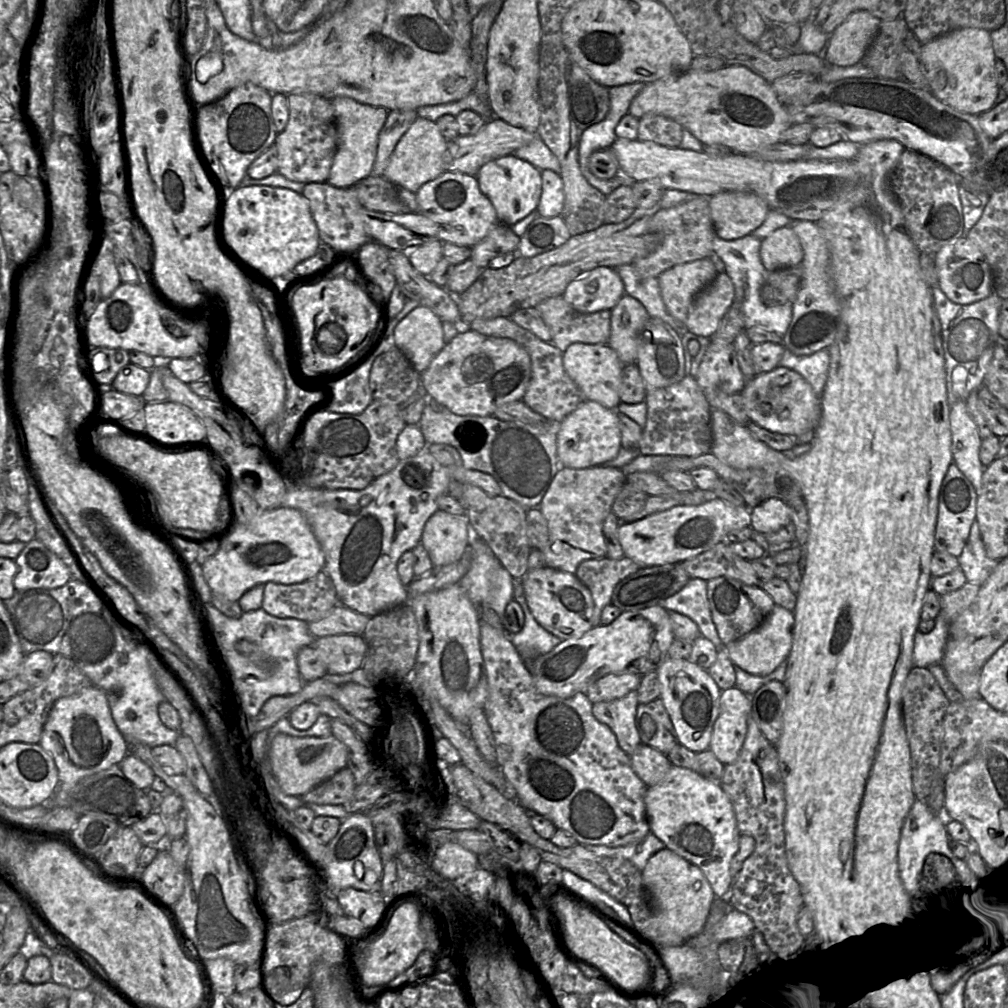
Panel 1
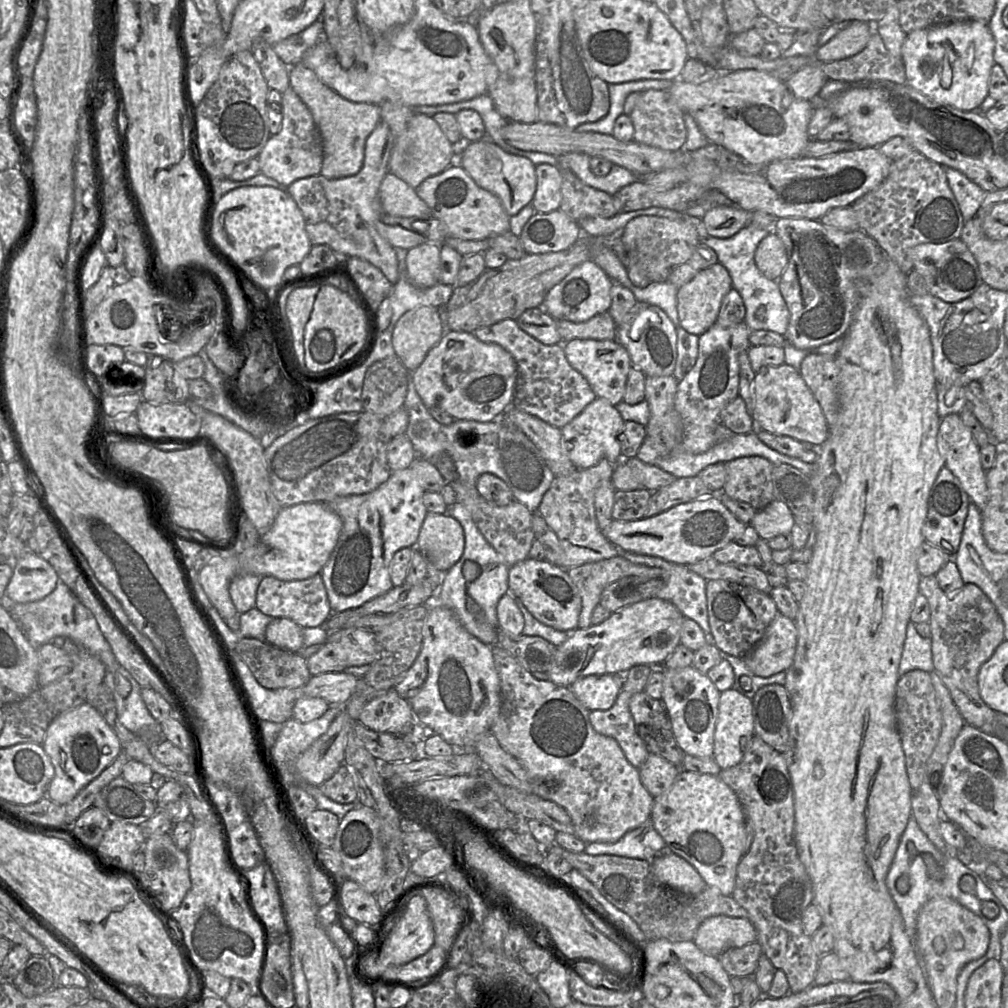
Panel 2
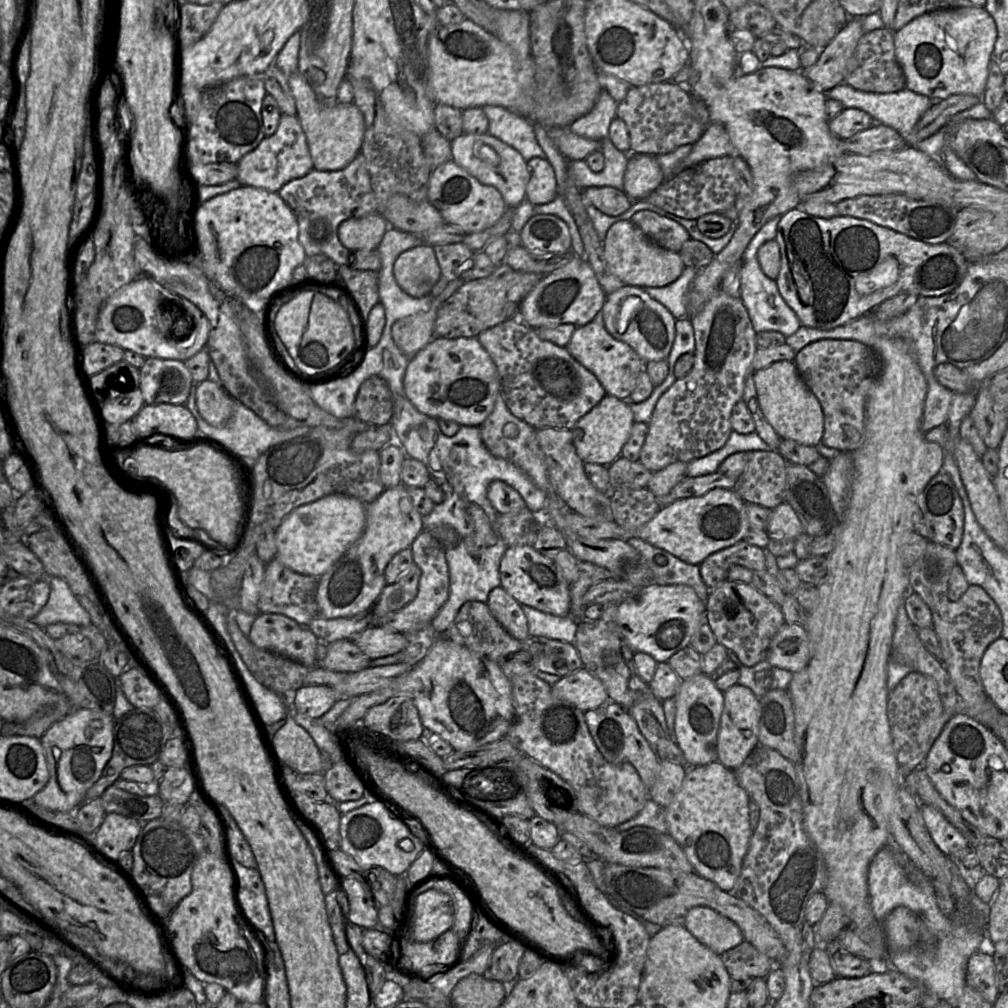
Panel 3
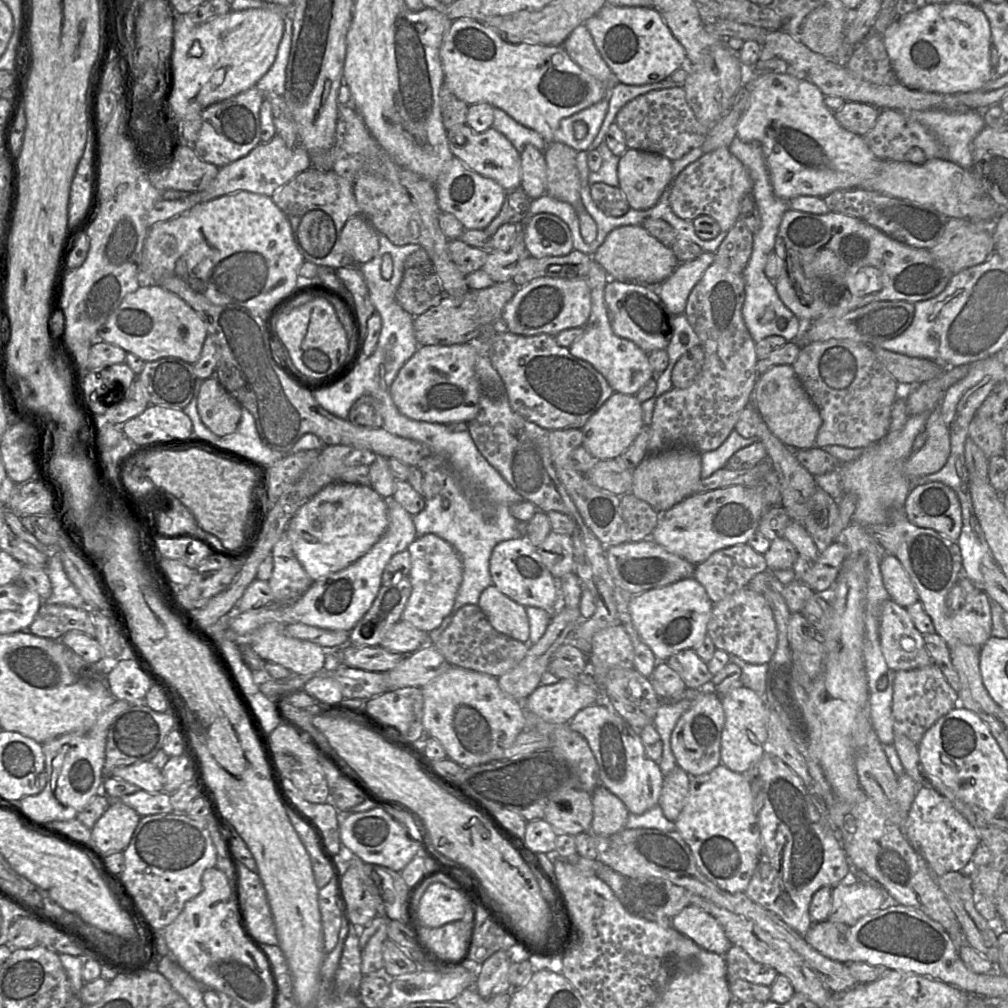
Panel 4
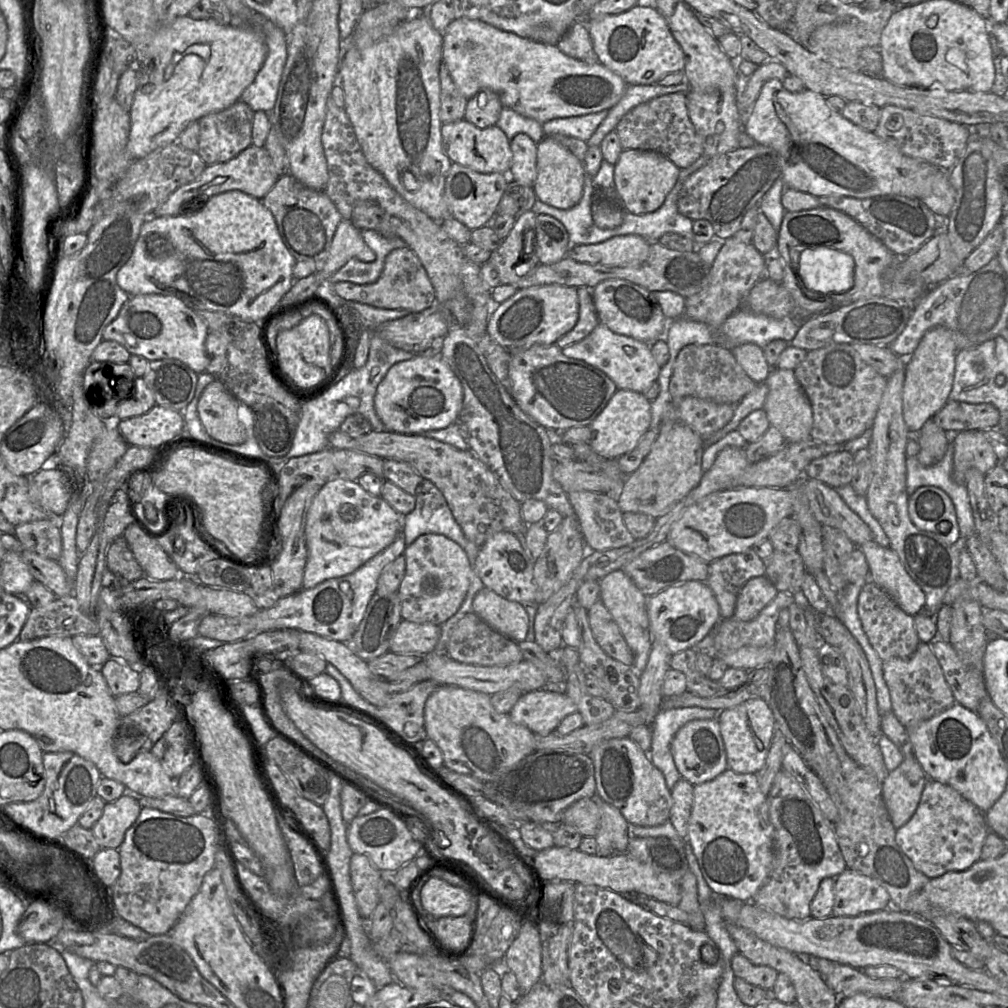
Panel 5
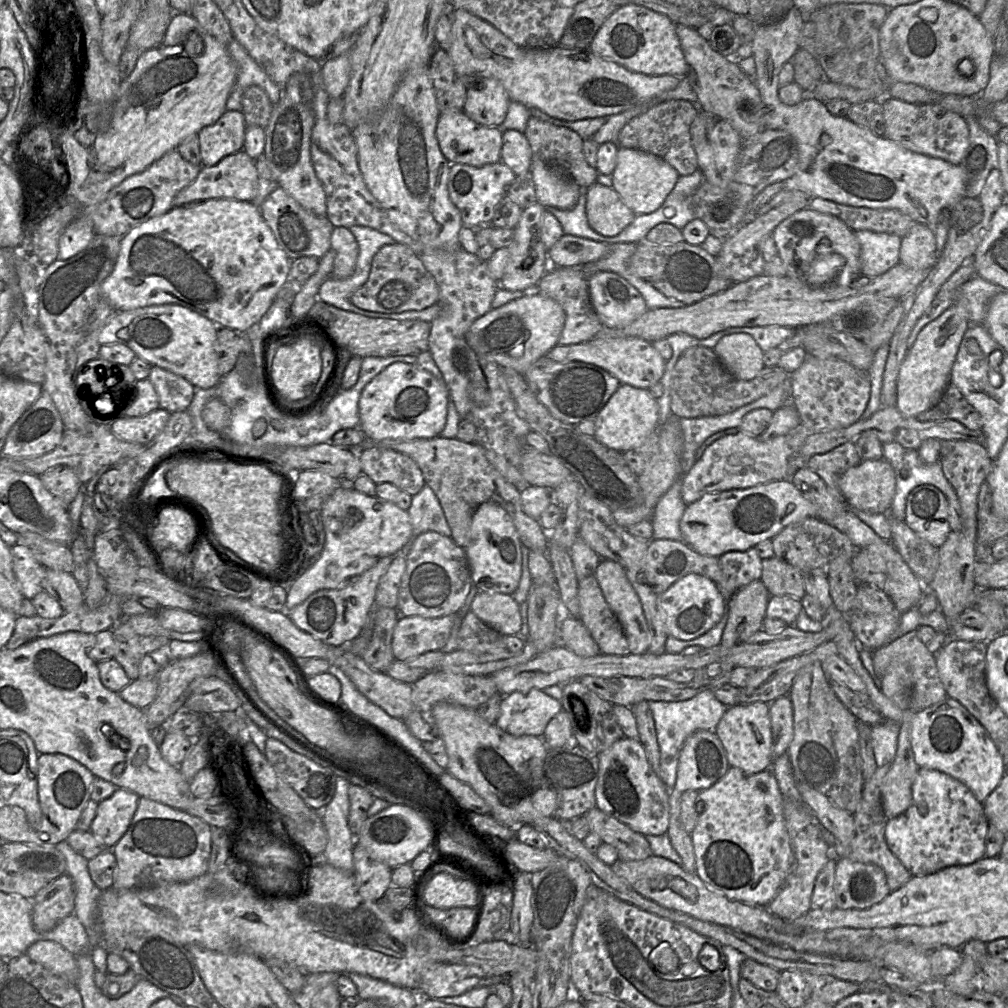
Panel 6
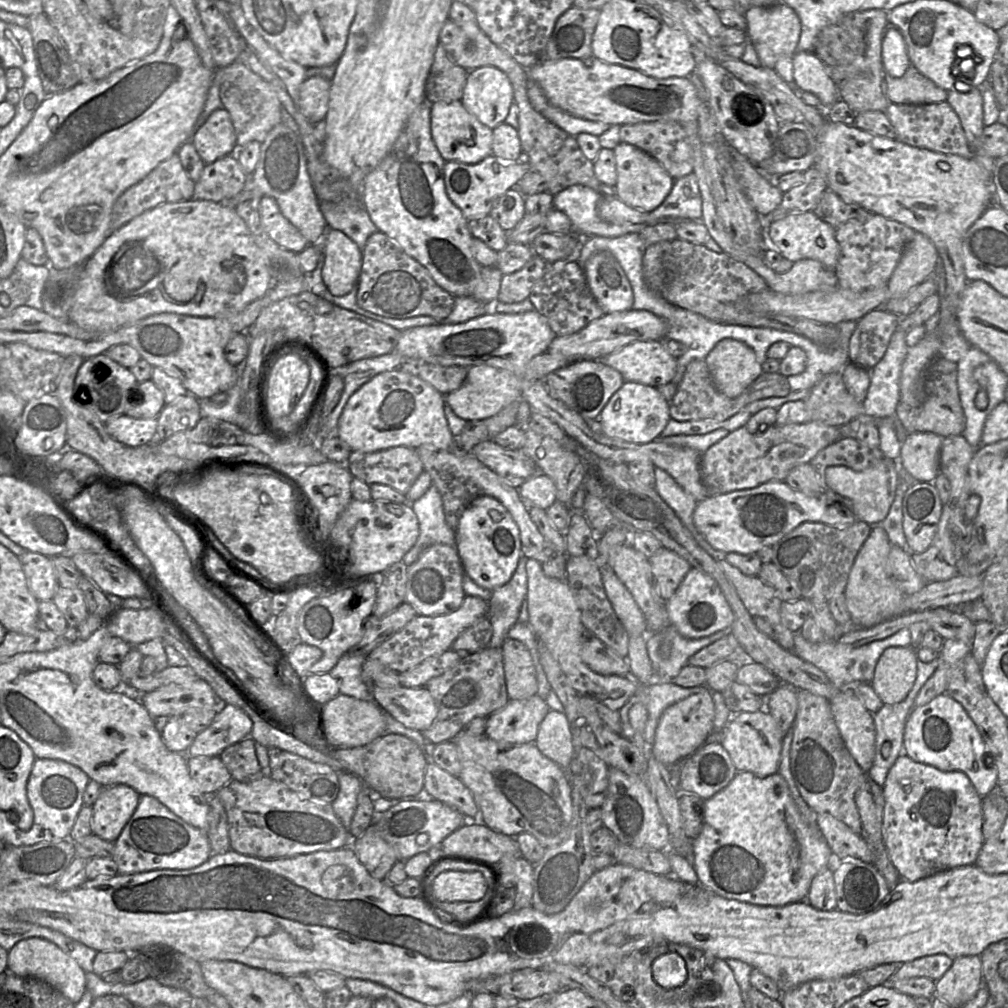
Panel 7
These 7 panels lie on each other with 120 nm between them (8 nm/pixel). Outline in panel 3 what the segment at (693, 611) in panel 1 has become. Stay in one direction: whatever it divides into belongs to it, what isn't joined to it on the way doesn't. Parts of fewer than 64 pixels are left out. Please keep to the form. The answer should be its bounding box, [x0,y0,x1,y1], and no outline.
[627,537,710,602]

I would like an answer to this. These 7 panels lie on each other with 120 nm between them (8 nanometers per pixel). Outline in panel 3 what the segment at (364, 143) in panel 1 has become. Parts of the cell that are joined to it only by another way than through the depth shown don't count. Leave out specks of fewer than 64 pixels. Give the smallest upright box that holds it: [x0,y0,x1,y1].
[289,70,364,171]

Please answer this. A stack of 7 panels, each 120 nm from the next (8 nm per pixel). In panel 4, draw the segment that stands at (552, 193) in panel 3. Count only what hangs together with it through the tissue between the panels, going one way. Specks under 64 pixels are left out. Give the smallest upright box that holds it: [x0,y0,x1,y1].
[520,145,547,200]

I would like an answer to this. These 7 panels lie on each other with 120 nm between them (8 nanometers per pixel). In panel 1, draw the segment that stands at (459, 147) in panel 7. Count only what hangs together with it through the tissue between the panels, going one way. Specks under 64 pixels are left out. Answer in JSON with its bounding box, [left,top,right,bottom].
[476,155,542,226]

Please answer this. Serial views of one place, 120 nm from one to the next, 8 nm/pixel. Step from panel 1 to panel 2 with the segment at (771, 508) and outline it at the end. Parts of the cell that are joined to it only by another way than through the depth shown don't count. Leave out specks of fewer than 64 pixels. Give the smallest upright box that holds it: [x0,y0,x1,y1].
[750,499,795,540]

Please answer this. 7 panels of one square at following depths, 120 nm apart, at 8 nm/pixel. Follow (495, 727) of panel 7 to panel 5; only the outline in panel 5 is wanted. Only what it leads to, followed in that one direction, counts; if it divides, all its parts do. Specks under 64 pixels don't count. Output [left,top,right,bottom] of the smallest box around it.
[509,689,577,736]

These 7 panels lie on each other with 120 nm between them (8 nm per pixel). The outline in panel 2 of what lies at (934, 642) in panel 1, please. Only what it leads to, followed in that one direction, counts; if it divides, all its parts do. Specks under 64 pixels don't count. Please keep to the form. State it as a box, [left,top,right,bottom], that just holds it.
[898,622,934,677]

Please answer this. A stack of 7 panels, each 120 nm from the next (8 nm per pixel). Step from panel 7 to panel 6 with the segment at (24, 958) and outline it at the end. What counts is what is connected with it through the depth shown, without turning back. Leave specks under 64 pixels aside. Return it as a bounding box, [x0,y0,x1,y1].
[25,940,79,984]

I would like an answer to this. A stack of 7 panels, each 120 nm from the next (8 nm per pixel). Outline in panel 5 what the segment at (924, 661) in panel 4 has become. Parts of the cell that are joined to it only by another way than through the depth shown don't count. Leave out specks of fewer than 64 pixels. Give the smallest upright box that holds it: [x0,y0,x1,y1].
[858,581,921,661]

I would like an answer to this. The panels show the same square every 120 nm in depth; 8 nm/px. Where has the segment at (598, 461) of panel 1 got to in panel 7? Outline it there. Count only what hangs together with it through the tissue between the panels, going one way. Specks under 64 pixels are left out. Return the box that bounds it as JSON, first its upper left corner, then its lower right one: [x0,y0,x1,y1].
[598,381,670,443]

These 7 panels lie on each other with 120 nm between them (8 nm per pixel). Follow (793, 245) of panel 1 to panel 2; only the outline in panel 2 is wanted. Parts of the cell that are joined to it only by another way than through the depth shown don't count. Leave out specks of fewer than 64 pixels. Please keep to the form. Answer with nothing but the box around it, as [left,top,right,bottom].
[755,233,788,281]

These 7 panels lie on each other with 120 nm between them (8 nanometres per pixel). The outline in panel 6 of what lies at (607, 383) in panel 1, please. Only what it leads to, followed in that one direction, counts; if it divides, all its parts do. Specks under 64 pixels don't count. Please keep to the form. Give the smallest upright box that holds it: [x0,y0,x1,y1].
[547,337,666,389]

